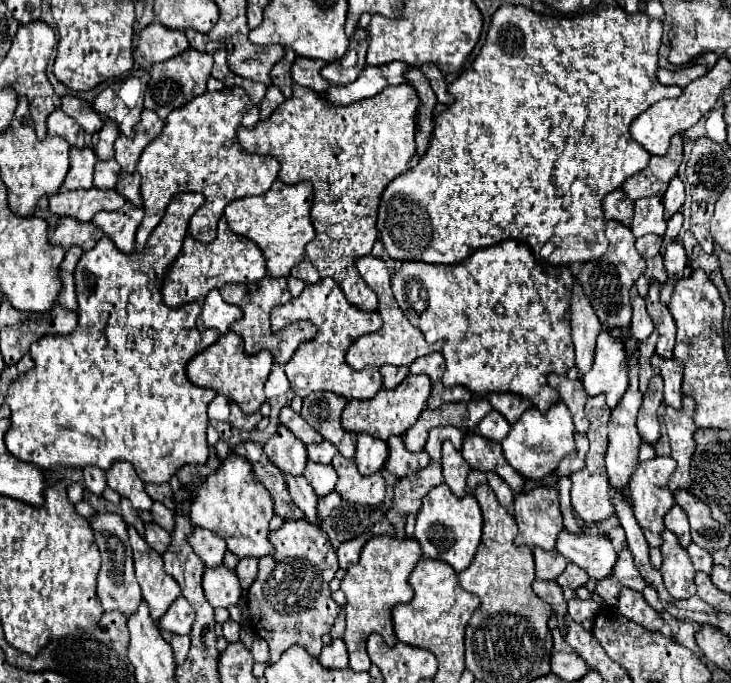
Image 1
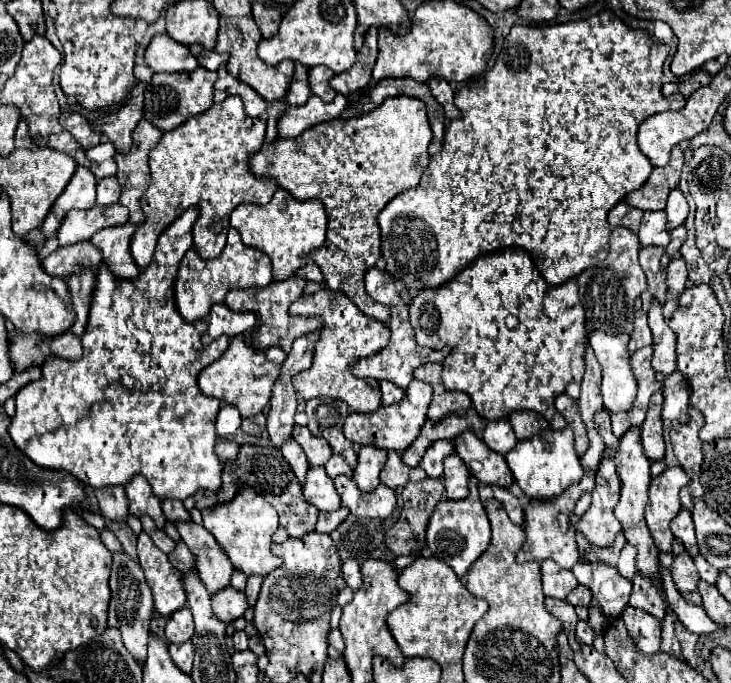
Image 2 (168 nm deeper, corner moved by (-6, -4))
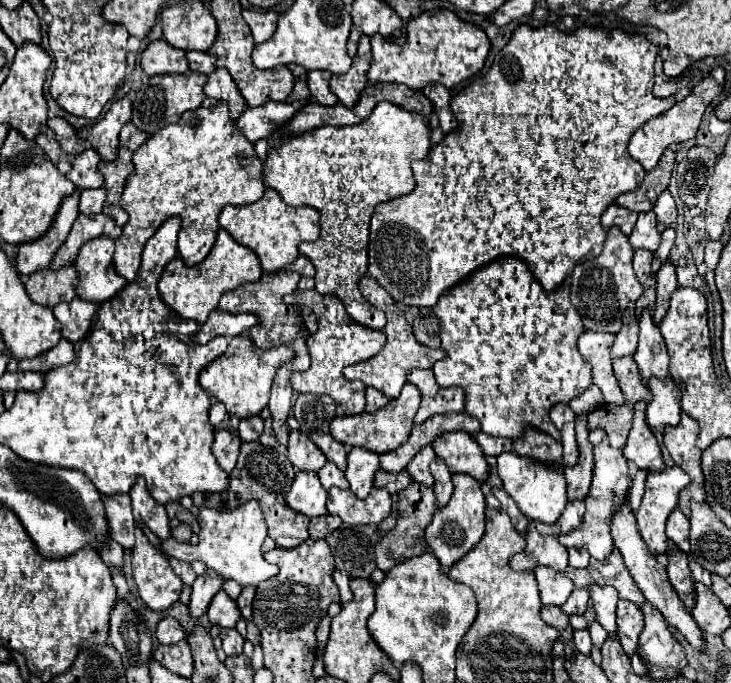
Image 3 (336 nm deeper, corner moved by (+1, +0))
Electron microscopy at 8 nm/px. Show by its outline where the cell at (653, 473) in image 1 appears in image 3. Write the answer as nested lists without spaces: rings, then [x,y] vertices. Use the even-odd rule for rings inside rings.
[[[671,466],[665,468],[661,472],[649,472],[647,474],[647,482],[645,482],[645,494],[637,512],[637,524],[639,524],[639,532],[649,548],[649,552],[653,554],[663,554],[667,550],[667,536],[665,536],[665,522],[667,516],[673,512],[673,508],[677,506],[677,498],[679,498],[679,490],[683,490],[683,486],[687,486],[691,482],[691,478],[679,468],[679,466]]]

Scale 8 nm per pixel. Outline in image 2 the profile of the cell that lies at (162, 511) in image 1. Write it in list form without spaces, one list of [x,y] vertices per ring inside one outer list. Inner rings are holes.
[[[178,522],[176,528],[196,558],[196,570],[206,590],[216,594],[218,590],[226,588],[234,568],[224,550],[214,542],[214,536],[202,524],[194,522]]]

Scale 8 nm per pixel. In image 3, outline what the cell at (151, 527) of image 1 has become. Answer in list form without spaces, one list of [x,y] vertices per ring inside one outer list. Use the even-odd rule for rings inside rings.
[[[169,558],[169,564],[171,564],[171,568],[175,570],[175,574],[177,574],[185,584],[193,584],[193,580],[197,578],[197,574],[195,574],[193,568],[191,568],[191,564],[181,562],[181,560],[177,560],[177,558]]]

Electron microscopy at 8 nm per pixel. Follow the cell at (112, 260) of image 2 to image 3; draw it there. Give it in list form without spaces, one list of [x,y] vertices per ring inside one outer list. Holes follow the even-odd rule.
[[[93,238],[81,246],[81,252],[75,260],[81,278],[77,286],[79,298],[105,302],[113,298],[113,294],[121,292],[123,286],[127,286],[127,280],[113,268],[113,252],[115,242],[111,238]]]

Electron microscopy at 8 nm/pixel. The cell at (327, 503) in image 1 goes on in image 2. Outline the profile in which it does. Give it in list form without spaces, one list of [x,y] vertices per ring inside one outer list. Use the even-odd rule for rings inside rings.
[[[338,508],[338,510],[334,510],[334,512],[320,512],[316,530],[318,530],[318,532],[324,532],[324,534],[330,534],[332,530],[338,528],[340,522],[344,522],[346,516],[348,516],[348,510],[344,510],[344,508]]]

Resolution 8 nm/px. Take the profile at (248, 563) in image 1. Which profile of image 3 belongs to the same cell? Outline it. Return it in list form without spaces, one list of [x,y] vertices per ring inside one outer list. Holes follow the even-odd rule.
[[[243,586],[239,598],[237,598],[237,604],[239,604],[239,610],[243,614],[243,618],[251,618],[251,602],[253,602],[253,596],[255,596],[255,588],[253,586]]]

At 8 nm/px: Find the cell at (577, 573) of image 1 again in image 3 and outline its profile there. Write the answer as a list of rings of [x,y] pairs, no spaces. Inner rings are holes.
[[[575,588],[571,592],[571,596],[567,598],[567,602],[561,606],[561,610],[565,614],[583,614],[585,608],[587,608],[587,602],[589,602],[589,592],[585,588]]]

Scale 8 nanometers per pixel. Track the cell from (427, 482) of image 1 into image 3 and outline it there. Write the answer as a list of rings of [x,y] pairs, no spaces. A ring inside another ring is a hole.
[[[411,482],[407,488],[403,488],[399,494],[399,514],[397,514],[397,524],[391,532],[387,532],[379,544],[375,546],[375,562],[377,568],[381,570],[391,570],[395,564],[411,558],[411,556],[419,556],[427,550],[425,538],[423,538],[423,530],[425,526],[431,522],[433,518],[433,510],[435,506],[435,492],[429,486],[423,486],[421,482]]]

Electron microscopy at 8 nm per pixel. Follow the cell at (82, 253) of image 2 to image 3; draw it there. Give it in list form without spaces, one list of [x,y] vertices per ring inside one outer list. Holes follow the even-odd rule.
[[[71,262],[59,270],[43,268],[33,272],[27,278],[25,288],[29,298],[33,298],[33,302],[53,308],[57,302],[69,302],[69,298],[75,298],[77,284],[79,284],[79,274],[75,270],[75,264]]]

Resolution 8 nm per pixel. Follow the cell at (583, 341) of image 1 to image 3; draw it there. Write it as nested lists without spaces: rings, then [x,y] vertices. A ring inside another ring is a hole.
[[[579,414],[575,418],[575,432],[579,442],[579,462],[575,466],[565,466],[565,480],[567,480],[567,496],[569,500],[585,498],[591,486],[593,474],[593,446],[589,442],[589,426],[587,414]]]

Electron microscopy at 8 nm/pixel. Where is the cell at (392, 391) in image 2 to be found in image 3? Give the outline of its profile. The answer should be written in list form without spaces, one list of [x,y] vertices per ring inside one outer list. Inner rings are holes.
[[[367,388],[367,406],[365,406],[365,412],[375,412],[375,410],[383,408],[387,402],[389,402],[389,398],[381,390]]]

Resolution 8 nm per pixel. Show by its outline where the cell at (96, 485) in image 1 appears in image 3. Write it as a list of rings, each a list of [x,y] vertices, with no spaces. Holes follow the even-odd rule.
[[[101,494],[105,504],[105,516],[109,524],[109,534],[123,548],[133,548],[135,520],[131,514],[131,498],[127,494],[111,494],[109,498]]]

